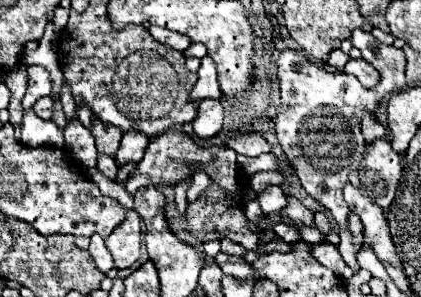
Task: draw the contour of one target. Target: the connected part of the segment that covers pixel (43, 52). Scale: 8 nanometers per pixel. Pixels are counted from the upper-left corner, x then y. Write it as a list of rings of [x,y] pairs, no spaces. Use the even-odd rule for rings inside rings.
[[[49,20],[45,36],[39,42],[39,48],[23,50],[23,62],[27,66],[39,64],[51,74],[51,86],[53,86],[51,88],[51,98],[59,100],[61,98],[61,88],[63,88],[63,72],[61,72],[61,68],[57,64],[57,56],[55,56],[55,50],[51,48],[51,40],[53,40],[53,26],[51,26],[51,20]]]

